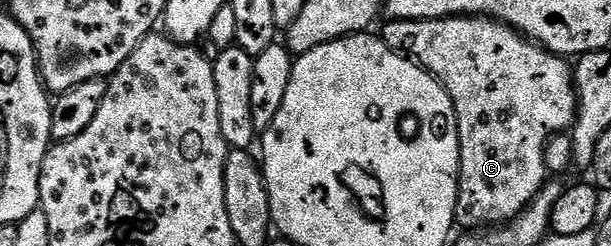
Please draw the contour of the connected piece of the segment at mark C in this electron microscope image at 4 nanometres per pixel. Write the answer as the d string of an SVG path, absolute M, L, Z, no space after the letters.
M452 16L446 20L424 20L423 22L399 22L388 21L386 28L379 32L385 45L391 50L402 52L414 59L422 68L431 73L439 83L447 90L451 102L455 106L455 118L459 130L459 154L461 155L461 173L457 183L457 201L455 202L455 224L458 229L465 230L492 230L503 224L510 224L521 211L531 203L541 192L547 183L545 171L545 146L551 136L565 134L572 129L573 122L577 118L577 86L573 83L573 68L570 61L564 56L557 56L553 52L541 47L540 44L526 40L520 32L509 28L497 20L491 20L483 16Z

